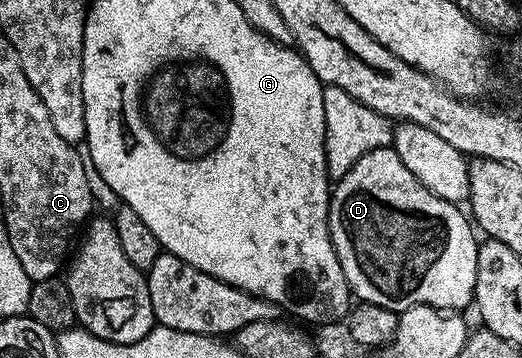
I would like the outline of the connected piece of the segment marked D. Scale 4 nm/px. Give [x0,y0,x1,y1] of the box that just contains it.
[327,147,480,313]

